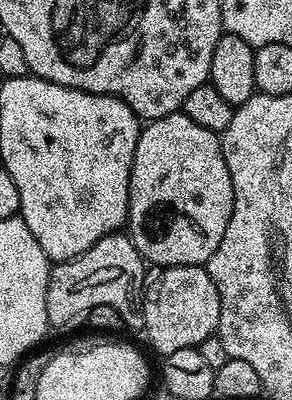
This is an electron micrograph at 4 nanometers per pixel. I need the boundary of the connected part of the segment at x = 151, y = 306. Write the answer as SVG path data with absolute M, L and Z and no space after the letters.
M170 265L158 273L161 274L154 281L152 278L143 290L143 333L149 336L158 355L197 348L203 339L216 334L219 323L219 291L215 291L208 268L200 265Z

